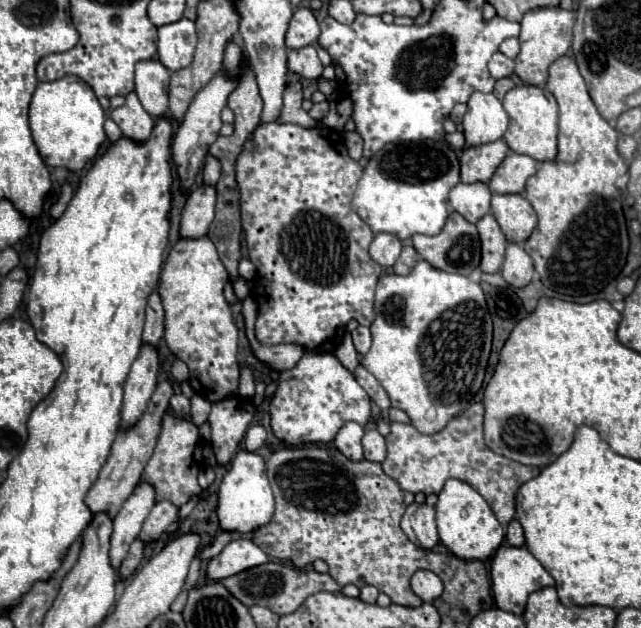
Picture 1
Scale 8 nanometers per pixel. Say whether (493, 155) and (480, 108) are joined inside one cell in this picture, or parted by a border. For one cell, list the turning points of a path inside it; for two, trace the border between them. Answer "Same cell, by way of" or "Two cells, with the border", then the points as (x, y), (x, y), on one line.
Two cells, with the border (466, 146), (481, 146), (485, 145), (485, 143), (497, 142), (499, 139), (503, 138)

